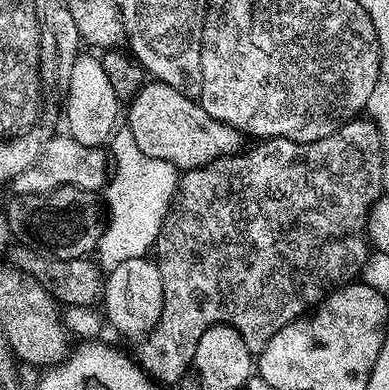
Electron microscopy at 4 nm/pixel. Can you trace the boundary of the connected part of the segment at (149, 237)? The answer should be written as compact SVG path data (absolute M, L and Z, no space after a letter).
M125 126L119 127L110 137L108 152L112 157L112 171L104 188L108 219L96 249L96 263L102 270L120 266L120 262L128 262L128 258L146 256L158 243L160 226L174 200L180 175L179 169L173 168L168 162L148 158L148 154L136 146L132 130Z

